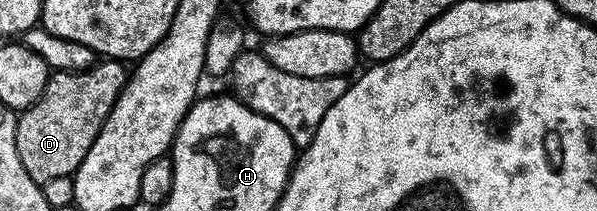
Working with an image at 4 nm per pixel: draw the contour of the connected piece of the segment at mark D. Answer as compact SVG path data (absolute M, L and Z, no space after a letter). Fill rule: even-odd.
M100 60L88 70L57 70L49 73L42 96L17 117L18 157L35 182L72 178L86 160L90 144L98 136L110 108L128 82L129 67L120 60Z

